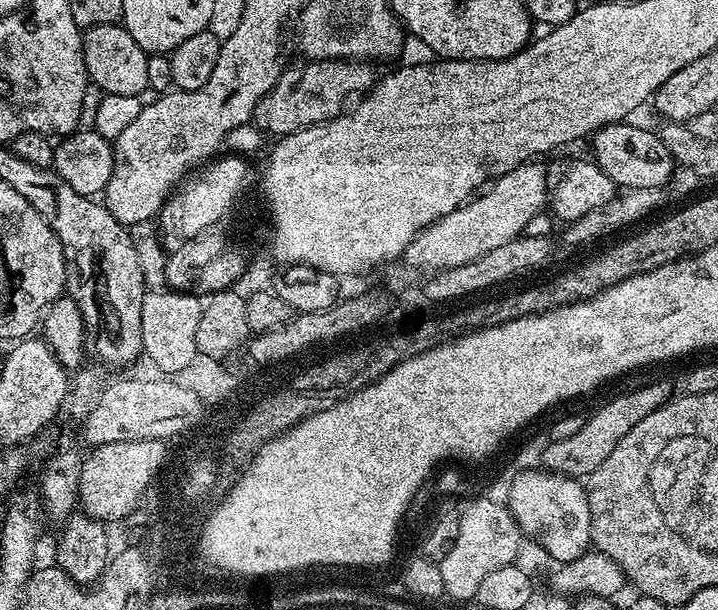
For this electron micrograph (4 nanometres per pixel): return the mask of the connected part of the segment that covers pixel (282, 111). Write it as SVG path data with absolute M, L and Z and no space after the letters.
M308 60L300 63L304 64L298 65L297 68L285 67L280 73L278 82L261 98L256 107L255 123L265 133L273 132L273 137L289 136L298 130L309 128L311 124L323 124L333 120L335 116L341 115L345 111L344 103L351 96L363 97L378 80L378 73L376 74L372 69L375 67L363 60Z

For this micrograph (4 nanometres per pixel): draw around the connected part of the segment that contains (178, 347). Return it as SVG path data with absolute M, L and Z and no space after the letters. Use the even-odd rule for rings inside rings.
M169 288L147 291L142 304L143 355L166 376L176 376L189 369L199 352L195 341L203 303L197 296Z

